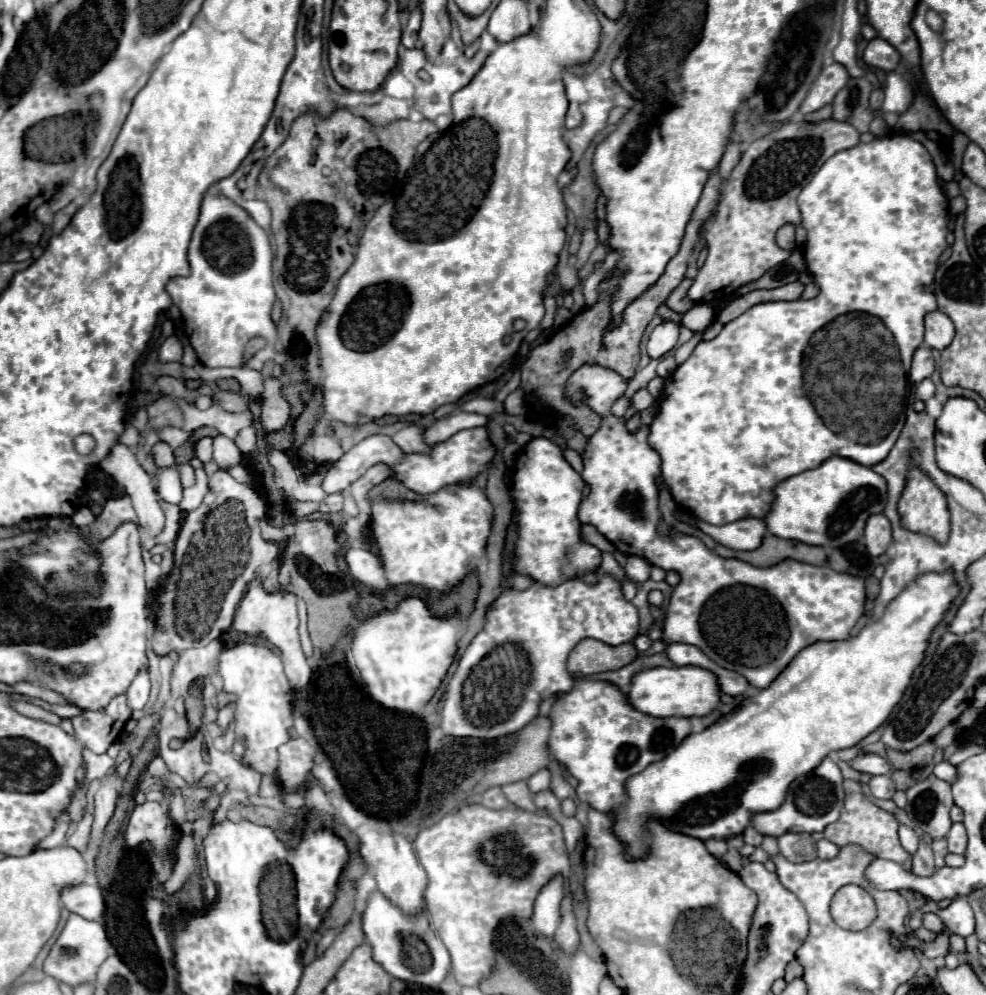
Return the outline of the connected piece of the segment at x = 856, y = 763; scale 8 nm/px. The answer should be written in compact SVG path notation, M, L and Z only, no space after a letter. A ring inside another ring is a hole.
M862 754L850 762L858 772L866 774L890 774L890 762L878 754Z

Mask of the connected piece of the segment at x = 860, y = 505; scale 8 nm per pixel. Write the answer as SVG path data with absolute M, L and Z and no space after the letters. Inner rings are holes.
M832 456L818 468L780 482L774 492L776 500L764 518L768 532L778 538L824 546L830 550L856 542L864 534L866 520L872 514L882 514L888 500L888 486L880 474L840 456Z

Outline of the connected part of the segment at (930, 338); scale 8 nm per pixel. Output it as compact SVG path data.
M940 310L930 312L926 316L926 334L924 334L924 342L934 348L934 350L944 350L946 346L950 346L954 338L954 324L952 320L942 314Z

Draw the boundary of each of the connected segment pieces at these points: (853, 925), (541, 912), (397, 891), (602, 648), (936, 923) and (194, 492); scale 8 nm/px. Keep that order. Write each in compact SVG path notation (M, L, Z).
M860 886L840 888L832 898L832 918L846 930L868 928L876 916L874 900Z
M560 876L552 878L534 902L532 926L544 938L552 938L554 930L560 924L560 902L564 898L564 880Z
M360 826L356 830L356 836L360 840L360 854L368 864L368 870L374 874L378 890L394 902L404 914L414 916L424 910L424 890L426 890L426 870L418 864L412 842L408 842L402 834L396 832L376 832L368 826Z
M586 638L576 644L574 652L570 652L568 658L568 672L572 676L592 676L606 670L618 670L626 664L630 664L638 656L638 650L634 644L620 644L620 646L608 646L600 640Z
M924 914L924 928L928 928L934 934L940 934L944 930L944 924L936 914Z
M196 470L196 484L192 488L184 490L184 498L180 502L180 510L184 512L192 512L202 504L202 498L208 492L208 484L206 484L206 472L204 470Z

